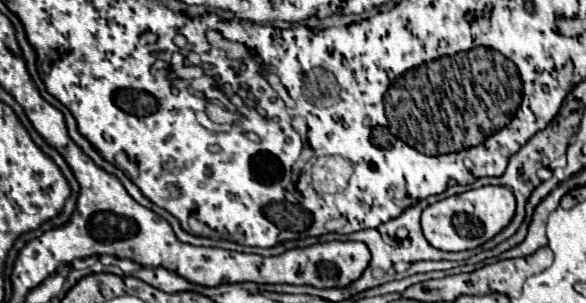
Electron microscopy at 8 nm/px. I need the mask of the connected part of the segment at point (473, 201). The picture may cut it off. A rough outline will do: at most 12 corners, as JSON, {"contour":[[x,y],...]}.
{"contour":[[507,187],[429,205],[425,239],[441,251],[491,241],[515,215]]}

